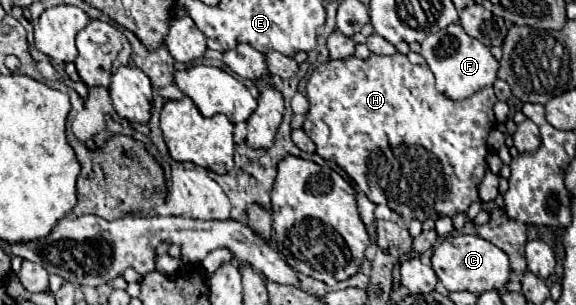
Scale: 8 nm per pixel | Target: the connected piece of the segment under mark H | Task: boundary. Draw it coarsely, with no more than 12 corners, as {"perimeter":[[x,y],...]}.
{"perimeter":[[321,64],[303,130],[403,220],[481,202],[493,88]]}

